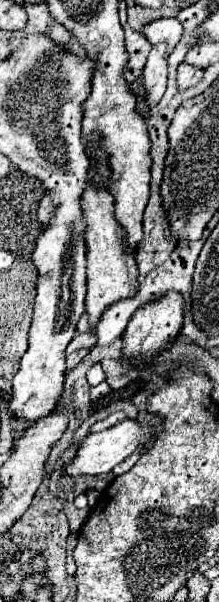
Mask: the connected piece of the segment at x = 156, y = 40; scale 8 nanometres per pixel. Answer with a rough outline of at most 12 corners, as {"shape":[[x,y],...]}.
{"shape":[[160,18],[144,26],[152,46],[164,42],[170,54],[184,28],[176,18]]}

